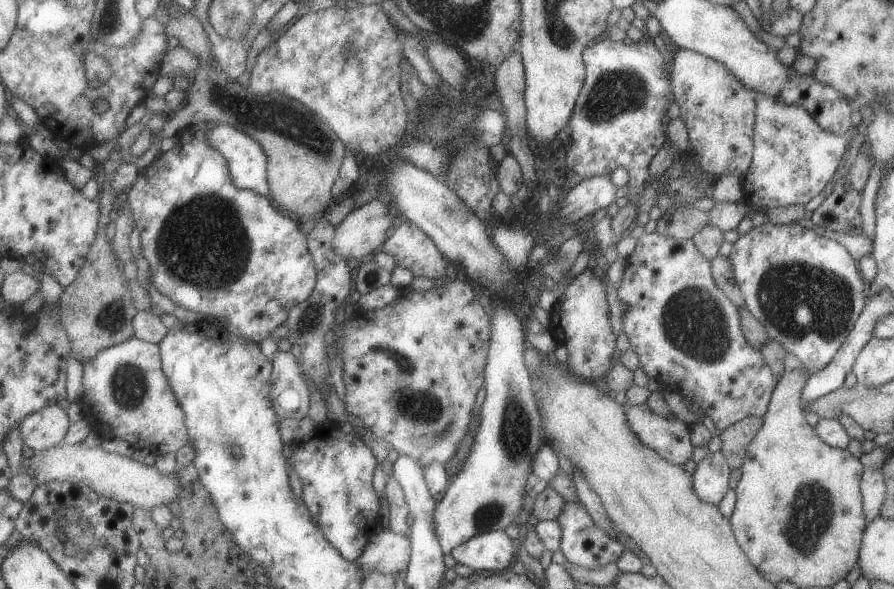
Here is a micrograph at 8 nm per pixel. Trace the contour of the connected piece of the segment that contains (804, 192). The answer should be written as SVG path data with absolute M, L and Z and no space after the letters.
M755 93L754 96L754 127L752 136L752 159L742 181L742 201L753 211L768 208L781 208L793 204L809 202L823 190L823 186L831 180L833 172L839 166L839 160L844 156L845 146L850 142L851 129L845 134L836 135L823 130L813 117L804 109L795 105L783 104L778 98Z

